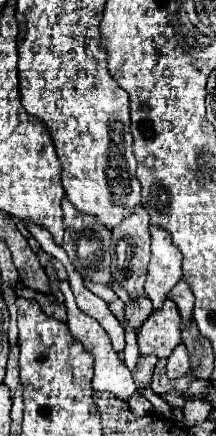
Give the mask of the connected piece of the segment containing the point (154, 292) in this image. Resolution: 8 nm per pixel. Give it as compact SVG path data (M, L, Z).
M151 226L151 262L147 268L145 294L153 302L153 310L161 310L167 292L181 280L181 252L171 244L171 236L163 228Z

